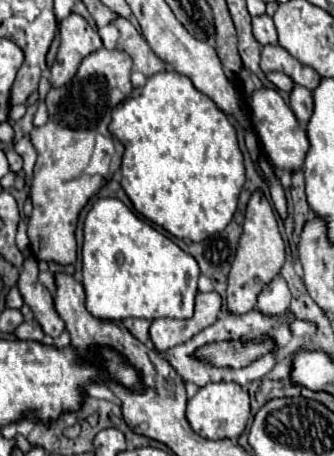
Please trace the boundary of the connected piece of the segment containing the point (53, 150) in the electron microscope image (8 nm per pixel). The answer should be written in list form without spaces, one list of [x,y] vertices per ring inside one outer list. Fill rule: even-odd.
[[[99,49],[87,55],[77,75],[63,87],[51,89],[47,95],[49,121],[43,127],[35,127],[29,137],[39,155],[33,169],[31,201],[33,213],[27,219],[27,235],[31,241],[31,253],[41,261],[53,261],[59,265],[71,265],[77,259],[75,229],[81,209],[103,187],[101,175],[83,175],[95,147],[95,135],[107,135],[107,123],[111,111],[131,93],[131,61],[123,51]]]

